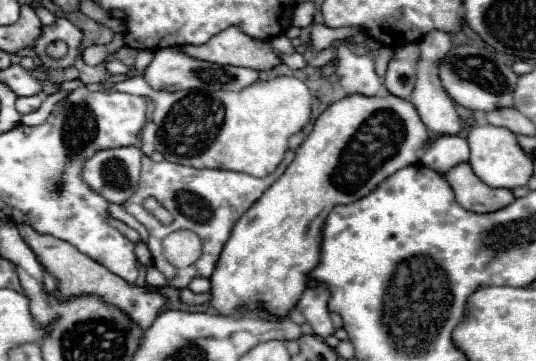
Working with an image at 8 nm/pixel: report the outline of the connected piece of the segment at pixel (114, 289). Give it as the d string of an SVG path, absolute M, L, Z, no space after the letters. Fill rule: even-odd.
M27 224L21 226L21 236L27 242L27 246L33 250L33 254L37 256L39 264L47 270L47 274L51 274L57 280L57 290L63 296L77 296L77 294L101 296L107 304L115 304L121 310L129 312L129 316L133 316L133 320L137 320L137 324L141 324L141 328L145 328L145 330L153 324L155 314L159 314L161 306L165 304L165 298L161 296L161 292L127 284L125 280L121 280L119 276L109 272L105 266L101 266L95 260L91 260L89 256L81 254L77 248L73 248L73 244L69 244L65 240L59 240L49 234L41 234Z

